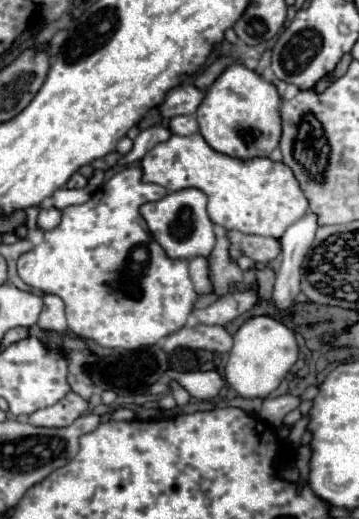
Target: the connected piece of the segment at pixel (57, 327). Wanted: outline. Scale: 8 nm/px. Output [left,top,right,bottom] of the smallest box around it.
[39,294,67,334]

